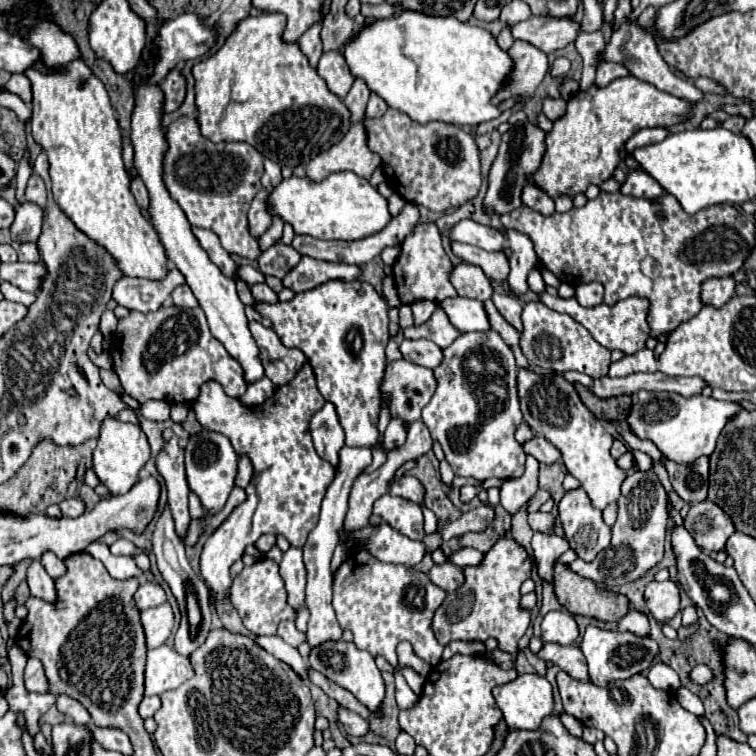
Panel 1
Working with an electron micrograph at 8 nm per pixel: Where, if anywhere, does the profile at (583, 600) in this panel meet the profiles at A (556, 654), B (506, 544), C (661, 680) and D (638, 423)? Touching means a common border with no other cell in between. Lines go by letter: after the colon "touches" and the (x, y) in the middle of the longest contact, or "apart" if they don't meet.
A: apart
B: apart
C: apart
D: apart

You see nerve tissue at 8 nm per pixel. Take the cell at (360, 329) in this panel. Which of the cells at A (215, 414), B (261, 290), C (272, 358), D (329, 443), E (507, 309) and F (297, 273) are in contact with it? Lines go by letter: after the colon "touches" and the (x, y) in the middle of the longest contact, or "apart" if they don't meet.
A: touches (316, 380)
B: touches (265, 302)
C: touches (286, 345)
D: touches (338, 419)
E: apart
F: touches (324, 282)

